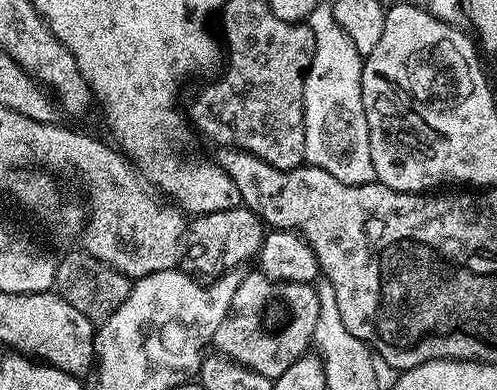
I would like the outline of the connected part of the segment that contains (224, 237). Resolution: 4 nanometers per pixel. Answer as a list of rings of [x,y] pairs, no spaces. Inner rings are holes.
[[[243,204],[222,212],[195,215],[186,226],[182,243],[182,255],[184,254],[185,262],[183,265],[193,275],[215,280],[221,274],[240,268],[236,266],[242,265],[243,262],[248,262],[251,258],[253,261],[260,253],[265,233],[264,219]],[[200,274],[205,274],[205,276]]]

